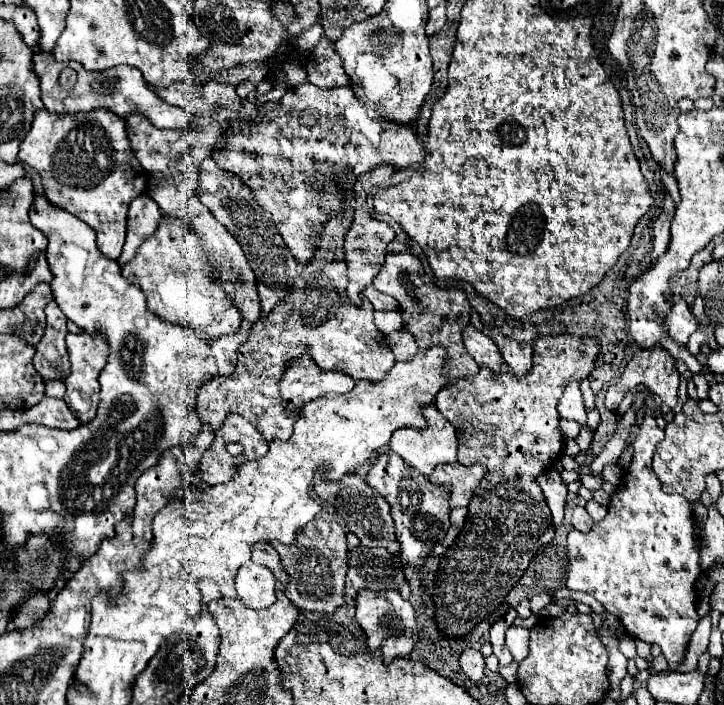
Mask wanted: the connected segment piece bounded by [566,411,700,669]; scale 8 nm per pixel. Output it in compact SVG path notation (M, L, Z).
M648 411L640 431L634 439L634 459L624 475L624 485L612 495L608 505L608 515L604 521L596 523L588 533L580 533L572 529L568 533L568 579L566 587L574 591L590 593L596 601L604 605L610 613L614 613L626 635L636 637L644 643L658 645L662 655L670 661L670 669L674 669L684 659L686 645L690 635L698 627L696 615L696 579L700 575L698 559L700 553L696 549L696 531L694 517L690 511L690 503L680 495L668 495L662 491L656 473L652 471L652 455L656 443L664 439L664 429L656 425L656 419Z

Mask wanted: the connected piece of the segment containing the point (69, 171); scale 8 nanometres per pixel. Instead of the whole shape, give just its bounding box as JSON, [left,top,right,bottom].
[18,109,148,259]

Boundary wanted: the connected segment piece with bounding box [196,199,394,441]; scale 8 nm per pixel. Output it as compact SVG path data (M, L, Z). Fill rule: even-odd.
M346 201L342 213L332 213L322 229L322 239L308 265L304 265L292 293L280 301L264 319L254 323L250 337L238 347L238 363L232 375L214 377L198 389L196 411L202 423L210 423L216 431L228 413L242 415L252 423L264 439L288 439L298 415L282 405L278 395L278 381L284 375L286 363L298 359L312 347L312 361L318 361L320 369L348 369L355 380L380 381L394 365L394 353L390 351L386 337L374 325L374 307L368 299L356 307L346 297L346 261L344 261L344 237L352 223L354 201Z

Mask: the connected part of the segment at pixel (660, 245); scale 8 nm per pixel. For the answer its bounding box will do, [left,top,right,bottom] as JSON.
[652,193,674,259]

